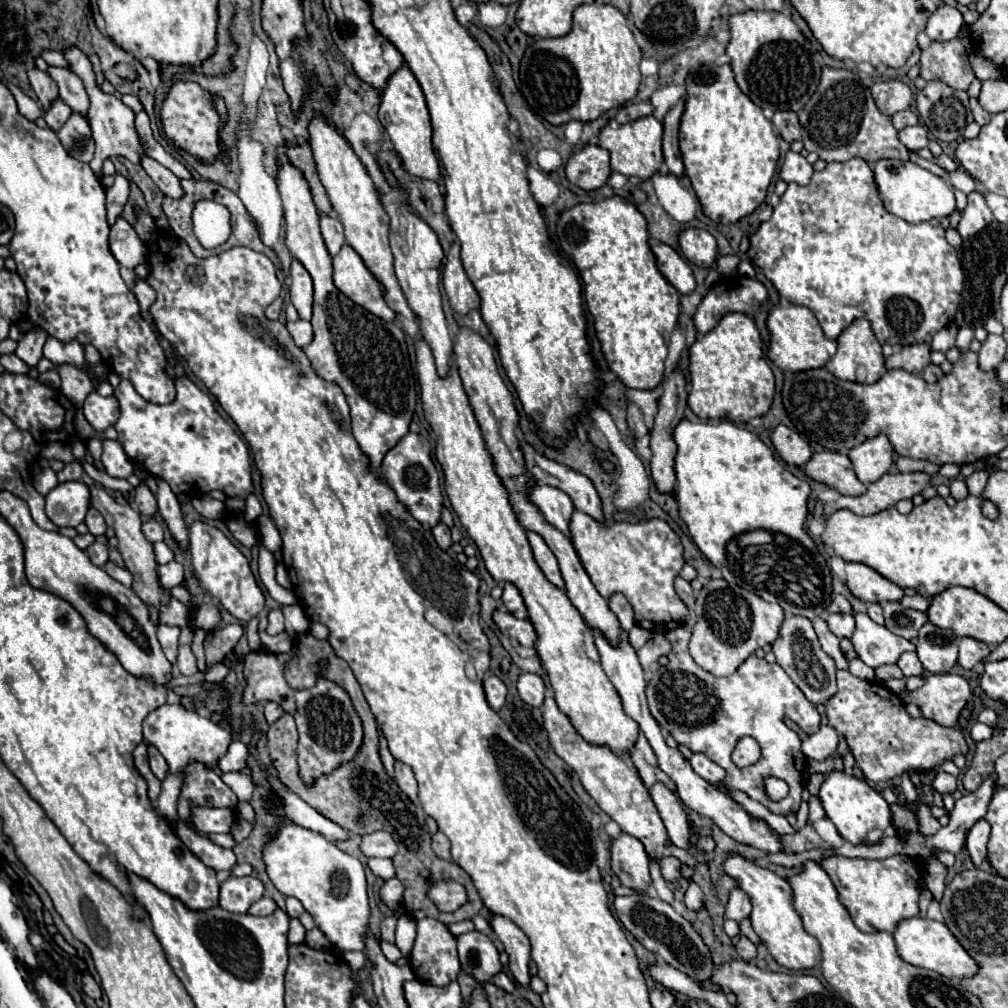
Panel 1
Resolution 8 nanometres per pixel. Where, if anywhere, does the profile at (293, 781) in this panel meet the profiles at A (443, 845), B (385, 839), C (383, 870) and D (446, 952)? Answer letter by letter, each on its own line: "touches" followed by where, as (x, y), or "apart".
A: touches (435, 852)
B: touches (390, 834)
C: touches (393, 867)
D: touches (434, 917)

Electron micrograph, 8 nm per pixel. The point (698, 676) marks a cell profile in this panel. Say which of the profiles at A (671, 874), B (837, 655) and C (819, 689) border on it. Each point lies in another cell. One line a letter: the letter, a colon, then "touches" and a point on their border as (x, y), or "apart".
A: apart
B: apart
C: touches (795, 684)

